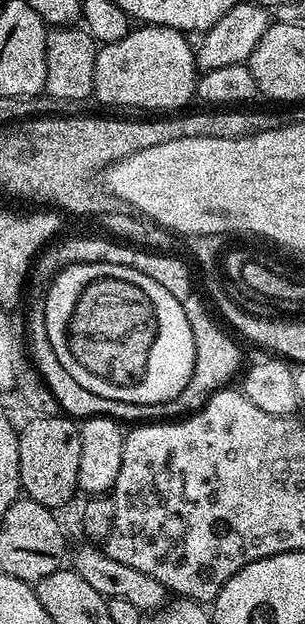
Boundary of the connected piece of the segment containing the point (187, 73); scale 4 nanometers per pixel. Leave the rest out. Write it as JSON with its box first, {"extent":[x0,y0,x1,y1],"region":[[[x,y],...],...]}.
{"extent":[94,25,200,112],"region":[[[136,25],[121,40],[108,42],[98,47],[95,55],[95,93],[94,101],[104,102],[107,106],[128,106],[128,111],[155,110],[151,112],[179,112],[187,106],[197,94],[200,76],[198,62],[195,61],[196,47],[186,33],[168,26]]]}

